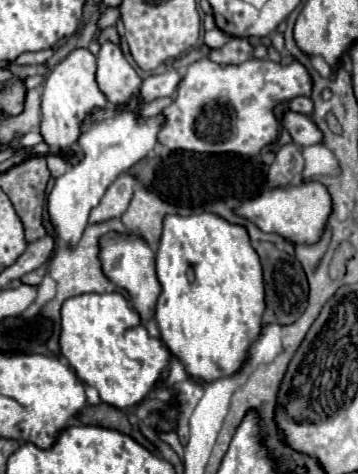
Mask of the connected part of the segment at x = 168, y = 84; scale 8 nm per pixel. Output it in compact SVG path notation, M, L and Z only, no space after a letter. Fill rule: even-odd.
M175 68L167 70L165 74L149 76L147 80L143 80L141 94L143 94L145 100L155 100L159 96L173 96L179 80L181 80L181 76L179 76L179 72Z

